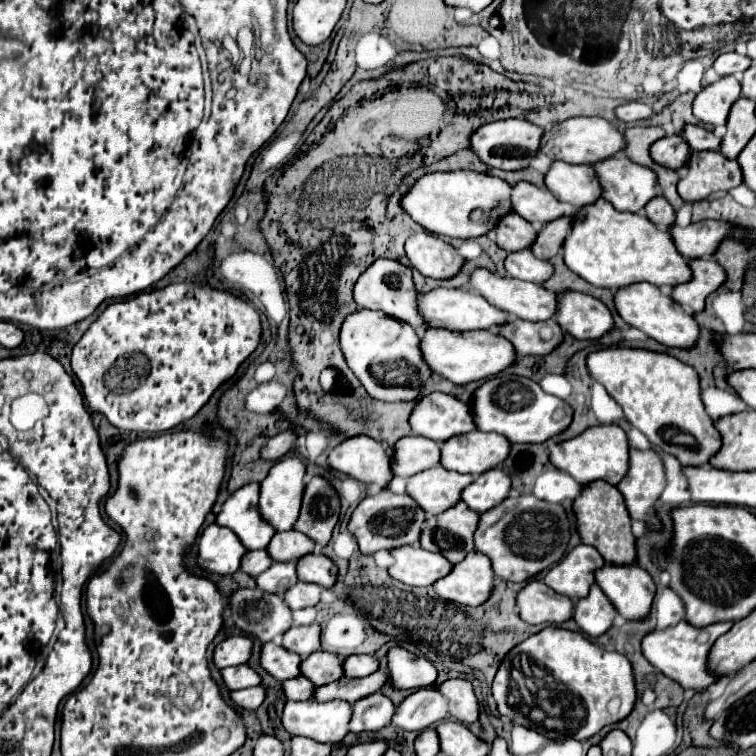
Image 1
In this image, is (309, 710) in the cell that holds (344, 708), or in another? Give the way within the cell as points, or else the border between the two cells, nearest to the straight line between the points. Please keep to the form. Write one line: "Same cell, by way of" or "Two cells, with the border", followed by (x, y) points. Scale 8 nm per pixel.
Same cell, by way of (326, 713)

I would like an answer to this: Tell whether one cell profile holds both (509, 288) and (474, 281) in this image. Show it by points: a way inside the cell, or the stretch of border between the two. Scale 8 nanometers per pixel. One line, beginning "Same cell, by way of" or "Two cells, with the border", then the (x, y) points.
Same cell, by way of (492, 293)

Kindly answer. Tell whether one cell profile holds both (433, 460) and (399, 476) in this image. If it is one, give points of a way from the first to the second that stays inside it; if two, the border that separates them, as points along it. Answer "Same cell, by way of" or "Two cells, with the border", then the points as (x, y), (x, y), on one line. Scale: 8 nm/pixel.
Same cell, by way of (415, 466)

